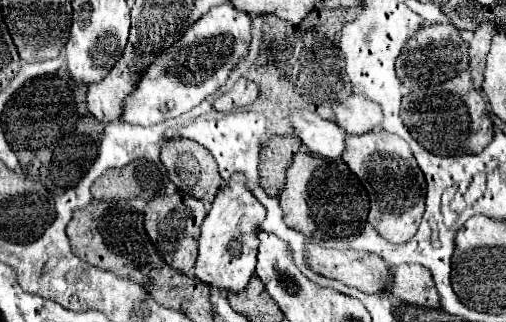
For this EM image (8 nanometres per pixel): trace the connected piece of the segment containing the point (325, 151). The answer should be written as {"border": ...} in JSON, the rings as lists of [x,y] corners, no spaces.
{"border":[[[311,111],[291,113],[291,123],[299,133],[299,139],[313,155],[323,159],[337,159],[345,151],[347,133],[329,119],[319,117]]]}

